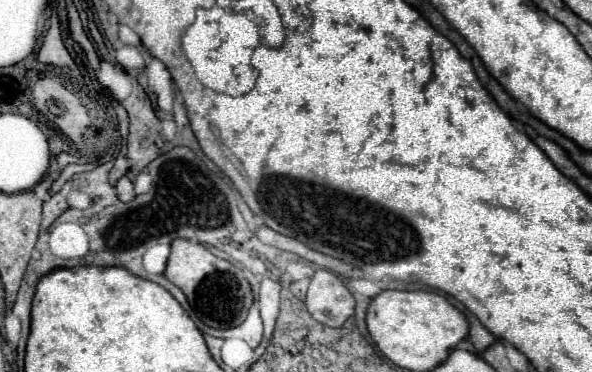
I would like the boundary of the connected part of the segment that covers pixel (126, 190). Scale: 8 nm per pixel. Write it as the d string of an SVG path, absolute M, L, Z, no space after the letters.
M126 175L118 179L118 183L116 183L116 195L118 195L120 201L124 201L124 203L128 203L128 201L132 201L132 199L136 197L134 187L132 187L132 181L130 181Z

